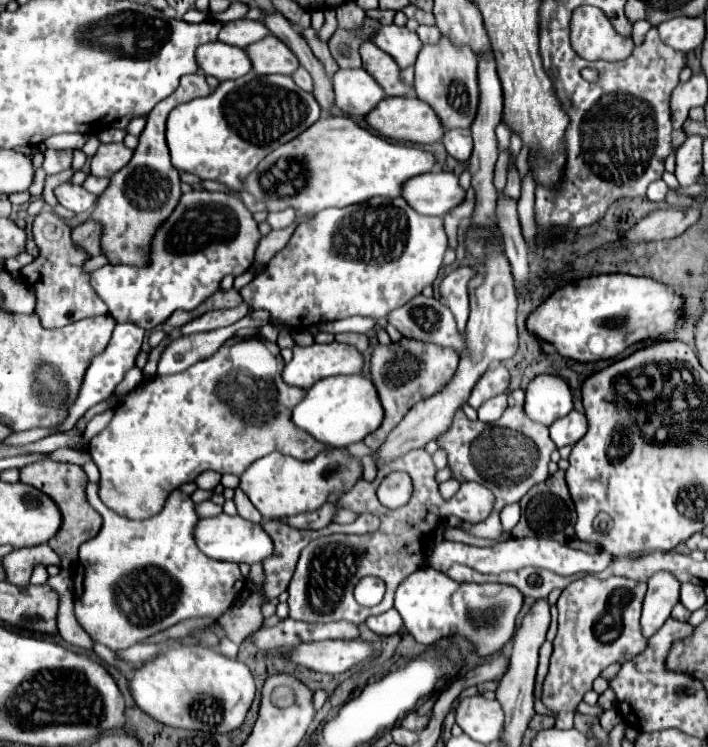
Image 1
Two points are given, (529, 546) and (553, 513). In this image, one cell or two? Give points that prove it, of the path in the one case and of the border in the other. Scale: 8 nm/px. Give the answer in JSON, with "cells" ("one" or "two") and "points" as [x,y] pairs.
{"cells":"two","points":[[513,537],[549,537],[562,545],[591,554],[601,550]]}

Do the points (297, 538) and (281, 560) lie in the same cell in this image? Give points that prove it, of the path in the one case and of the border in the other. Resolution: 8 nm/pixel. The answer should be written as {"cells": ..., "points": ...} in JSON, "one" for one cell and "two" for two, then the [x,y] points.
{"cells":"one","points":[[291,544],[283,561]]}

